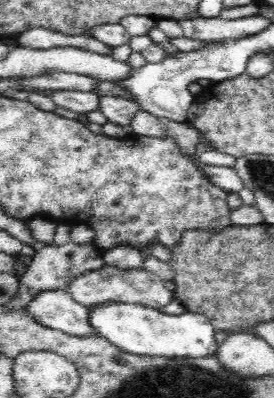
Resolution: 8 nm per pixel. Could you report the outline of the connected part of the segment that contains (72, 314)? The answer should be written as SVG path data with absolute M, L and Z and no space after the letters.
M66 290L43 291L25 309L35 321L49 329L75 337L99 335L91 326L90 309L75 302Z

